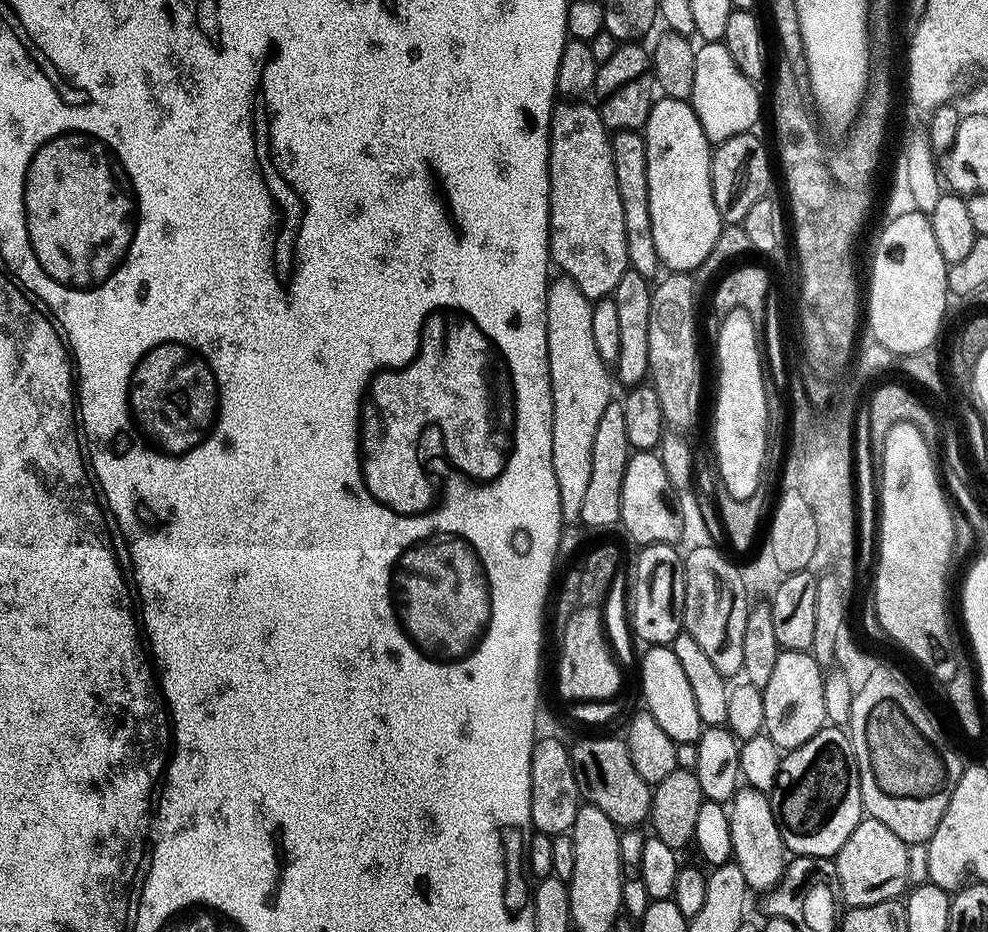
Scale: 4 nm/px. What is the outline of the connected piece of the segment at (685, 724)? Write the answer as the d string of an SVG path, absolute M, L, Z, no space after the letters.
M652 646L647 649L644 661L640 664L640 688L644 691L643 707L658 721L658 726L670 734L677 746L695 745L700 737L702 725L698 718L698 706L694 702L694 693L690 691L690 682L678 657L670 646Z

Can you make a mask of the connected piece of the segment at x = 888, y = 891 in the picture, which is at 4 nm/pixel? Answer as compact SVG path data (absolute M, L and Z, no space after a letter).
M861 818L858 826L854 826L854 834L846 838L834 857L835 879L838 881L838 892L843 903L845 900L848 908L861 908L903 897L910 884L908 847L902 842L902 838L898 838L898 834L894 834L894 830L882 826L882 822Z

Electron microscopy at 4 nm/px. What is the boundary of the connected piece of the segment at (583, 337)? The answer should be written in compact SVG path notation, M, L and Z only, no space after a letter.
M563 274L557 277L549 283L546 294L546 346L552 383L552 461L560 487L560 519L576 522L582 514L582 501L590 482L594 434L598 431L602 410L606 410L613 395L613 381L609 367L598 358L594 347L593 301L578 290L570 277Z

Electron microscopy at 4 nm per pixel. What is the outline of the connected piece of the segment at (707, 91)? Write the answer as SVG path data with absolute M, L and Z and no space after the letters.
M704 42L695 49L694 84L690 99L692 109L698 114L698 122L702 122L702 130L708 135L713 145L721 144L726 138L737 136L755 129L756 119L760 116L760 96L756 93L757 85L738 66L734 66L734 58L730 58L730 50L722 42Z

